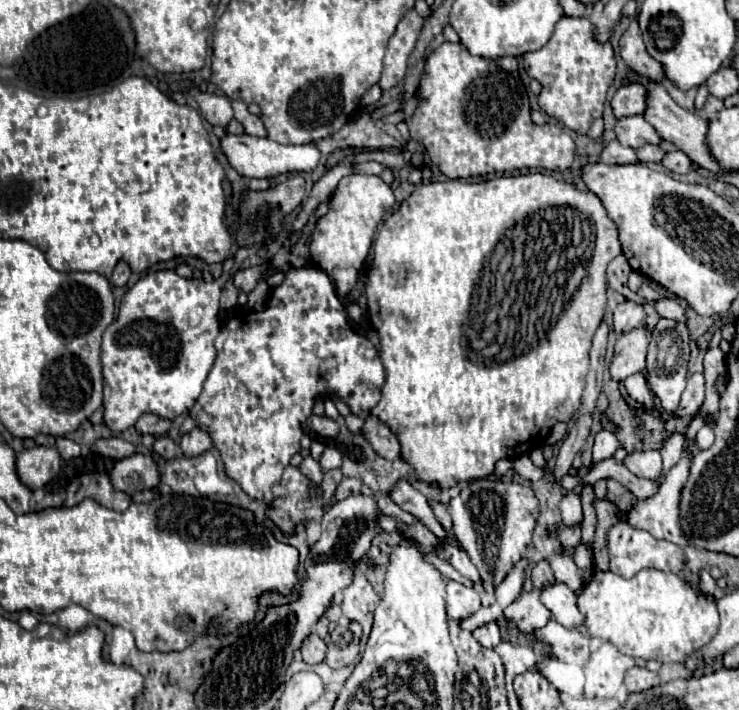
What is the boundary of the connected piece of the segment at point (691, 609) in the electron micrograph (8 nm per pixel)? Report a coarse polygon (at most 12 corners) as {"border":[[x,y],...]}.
{"border":[[594,571],[584,629],[624,655],[682,663],[718,631],[680,575]]}

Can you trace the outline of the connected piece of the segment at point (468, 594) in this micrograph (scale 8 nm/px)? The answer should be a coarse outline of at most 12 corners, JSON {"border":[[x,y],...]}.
{"border":[[446,585],[446,615],[460,621],[480,609],[474,587]]}

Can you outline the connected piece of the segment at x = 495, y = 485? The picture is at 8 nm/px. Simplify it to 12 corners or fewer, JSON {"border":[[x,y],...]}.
{"border":[[478,479],[450,499],[452,533],[498,587],[532,543],[538,499]]}

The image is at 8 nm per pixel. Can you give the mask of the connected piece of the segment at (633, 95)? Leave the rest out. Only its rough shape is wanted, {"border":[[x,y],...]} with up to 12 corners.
{"border":[[638,83],[620,87],[610,105],[616,119],[646,109],[646,89]]}

